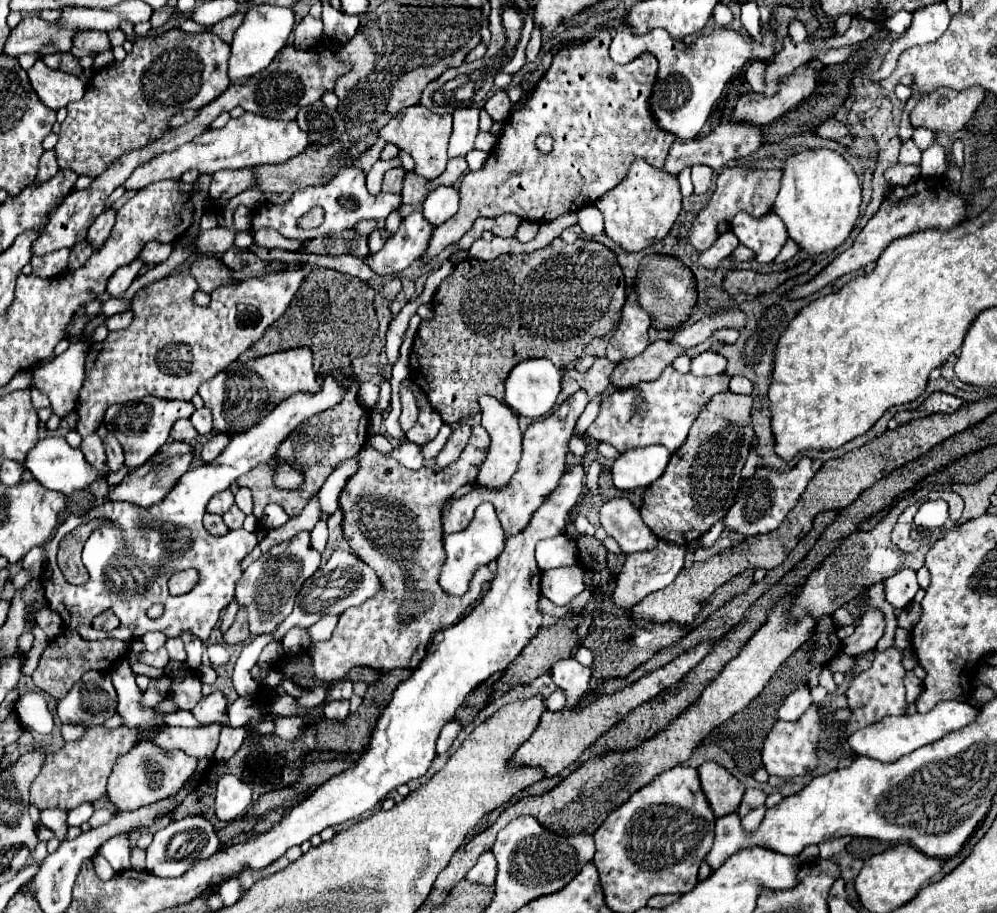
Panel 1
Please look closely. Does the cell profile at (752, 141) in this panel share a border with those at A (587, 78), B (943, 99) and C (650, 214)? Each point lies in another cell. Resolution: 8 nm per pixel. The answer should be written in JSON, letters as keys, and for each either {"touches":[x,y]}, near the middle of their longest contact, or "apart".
{"A":{"touches":[667,153]},"B":"apart","C":{"touches":[669,172]}}

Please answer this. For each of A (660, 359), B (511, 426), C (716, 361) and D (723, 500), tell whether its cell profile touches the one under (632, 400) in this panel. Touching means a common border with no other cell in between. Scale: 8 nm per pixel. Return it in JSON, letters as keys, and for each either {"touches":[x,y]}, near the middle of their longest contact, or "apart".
{"A":{"touches":[646,381]},"B":"apart","C":{"touches":[705,376]},"D":{"touches":[696,419]}}

